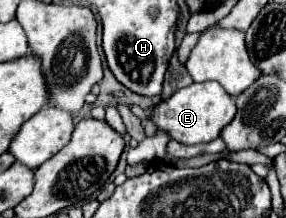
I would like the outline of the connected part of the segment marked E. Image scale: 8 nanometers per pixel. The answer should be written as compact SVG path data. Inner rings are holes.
M218 81L192 83L180 91L176 91L168 101L162 101L154 107L154 123L158 129L164 129L172 135L172 139L184 145L198 145L214 141L220 131L234 119L236 103L234 97L226 93L226 89Z

